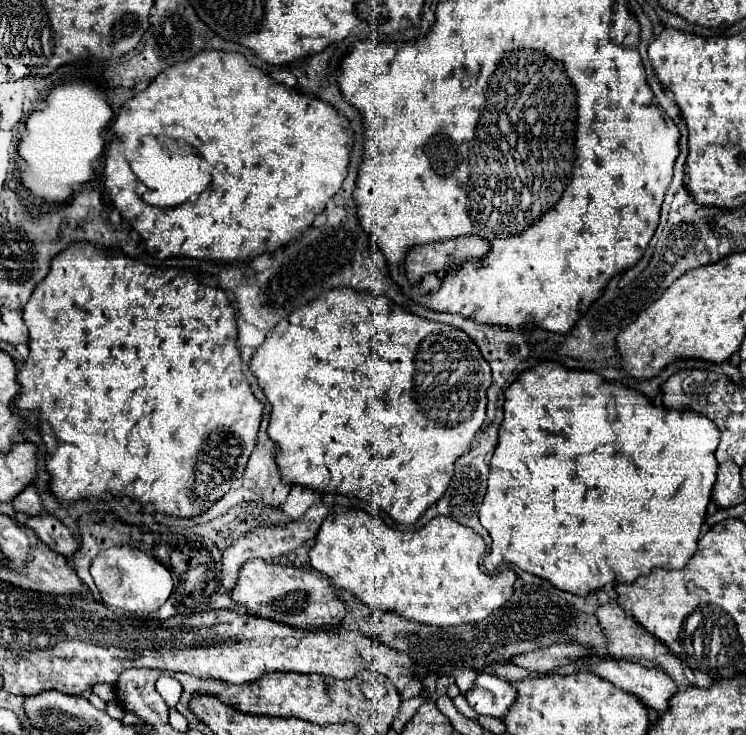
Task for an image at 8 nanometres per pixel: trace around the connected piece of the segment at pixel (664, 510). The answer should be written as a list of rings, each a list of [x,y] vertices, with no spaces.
[[[540,362],[534,370],[526,370],[524,374],[520,374],[520,378],[510,384],[504,391],[505,402],[503,405],[504,420],[502,426],[500,426],[500,438],[498,438],[498,446],[496,446],[496,452],[494,452],[494,458],[490,462],[490,476],[488,476],[488,490],[486,490],[486,496],[484,496],[484,502],[482,502],[482,508],[480,508],[480,522],[482,526],[488,530],[490,538],[492,538],[492,550],[490,554],[484,558],[484,566],[488,572],[494,572],[494,568],[502,566],[502,562],[506,564],[516,564],[520,566],[522,570],[542,578],[542,580],[548,580],[554,588],[562,590],[562,592],[572,592],[572,594],[578,594],[578,596],[588,596],[590,592],[598,592],[600,588],[604,588],[606,584],[614,584],[614,582],[620,582],[620,584],[630,584],[634,582],[636,578],[640,576],[648,576],[652,568],[684,568],[686,562],[694,556],[696,552],[696,542],[698,542],[698,534],[700,534],[700,526],[704,522],[704,516],[706,516],[706,508],[710,504],[710,494],[712,494],[712,486],[714,486],[714,480],[716,480],[716,468],[718,468],[718,462],[716,462],[716,446],[720,442],[720,432],[716,430],[716,424],[712,424],[712,420],[704,418],[702,414],[692,414],[690,410],[664,410],[664,408],[658,408],[654,406],[648,398],[644,398],[642,394],[638,394],[636,390],[630,390],[622,384],[610,384],[610,382],[604,382],[598,374],[594,372],[576,372],[576,370],[566,370],[562,364],[558,362]]]

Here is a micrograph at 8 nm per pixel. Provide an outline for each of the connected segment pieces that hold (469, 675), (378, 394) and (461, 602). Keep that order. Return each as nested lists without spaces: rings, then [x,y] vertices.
[[[456,670],[454,678],[456,678],[458,688],[464,692],[464,690],[468,690],[468,686],[472,686],[472,682],[476,678],[476,672],[474,670]]]
[[[348,288],[330,290],[330,294],[322,294],[320,298],[316,298],[316,302],[292,310],[292,314],[284,318],[284,322],[278,322],[274,330],[266,336],[262,346],[254,352],[248,368],[256,376],[258,386],[262,388],[264,396],[272,406],[268,436],[274,442],[276,464],[282,482],[290,486],[308,488],[320,494],[342,494],[370,500],[380,510],[384,510],[396,524],[404,526],[416,524],[418,518],[426,512],[426,508],[444,496],[454,476],[454,462],[470,448],[476,432],[480,430],[486,418],[486,390],[492,384],[492,372],[488,362],[482,358],[478,346],[472,344],[472,340],[462,330],[410,314],[386,296],[356,294],[356,290]]]
[[[348,510],[344,516],[328,516],[316,544],[310,550],[310,566],[324,574],[334,588],[346,590],[372,610],[396,612],[410,622],[430,624],[430,626],[460,626],[476,624],[490,616],[494,610],[504,606],[514,592],[516,574],[504,570],[498,576],[490,576],[480,570],[478,560],[486,552],[484,540],[466,526],[452,522],[450,518],[438,516],[416,532],[400,532],[388,528],[380,518],[370,516],[364,510]]]

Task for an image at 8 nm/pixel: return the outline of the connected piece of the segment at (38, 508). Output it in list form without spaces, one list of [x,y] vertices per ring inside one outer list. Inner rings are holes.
[[[32,486],[24,488],[24,490],[12,500],[12,506],[14,506],[16,512],[28,514],[28,516],[38,516],[38,514],[44,512],[44,510],[42,510],[42,504],[40,504],[40,498],[38,498],[38,492],[36,492],[36,488],[32,488]]]

